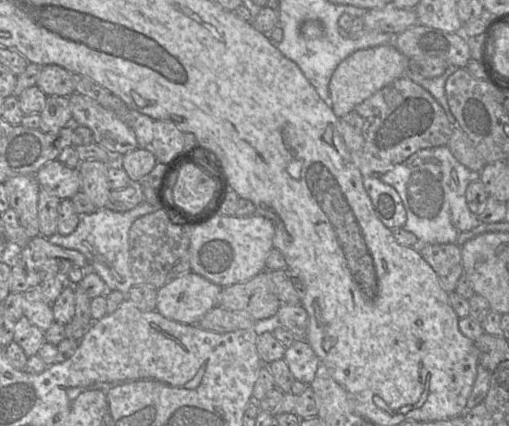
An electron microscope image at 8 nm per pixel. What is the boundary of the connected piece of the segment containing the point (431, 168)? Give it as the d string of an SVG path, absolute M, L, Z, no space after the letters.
M445 145L419 150L380 175L379 178L382 182L391 185L400 195L407 213L407 220L403 228L417 237L419 245L452 244L462 233L470 231L480 224L478 216L470 211L466 203L467 186L471 182L479 180L479 174L480 172L472 171L462 165Z

